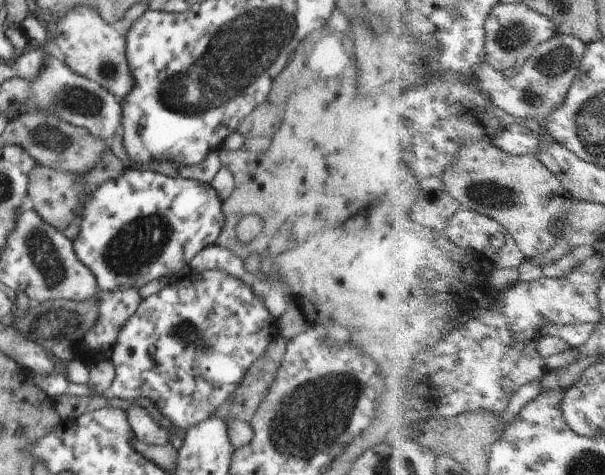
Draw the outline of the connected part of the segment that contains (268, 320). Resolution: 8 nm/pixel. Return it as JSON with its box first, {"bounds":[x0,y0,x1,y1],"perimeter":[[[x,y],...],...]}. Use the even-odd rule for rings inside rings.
{"bounds":[32,269,278,430],"perimeter":[[[216,269],[203,273],[186,272],[181,280],[143,299],[135,314],[120,330],[109,354],[109,358],[114,362],[116,375],[107,390],[97,391],[89,387],[87,382],[69,382],[61,373],[36,373],[32,382],[43,394],[52,397],[63,394],[102,395],[107,399],[122,398],[133,401],[137,398],[149,398],[176,427],[187,430],[190,426],[213,417],[219,406],[237,388],[252,362],[255,362],[275,336],[278,336],[277,332],[277,320],[267,312],[262,300],[253,294],[243,281]]]}

